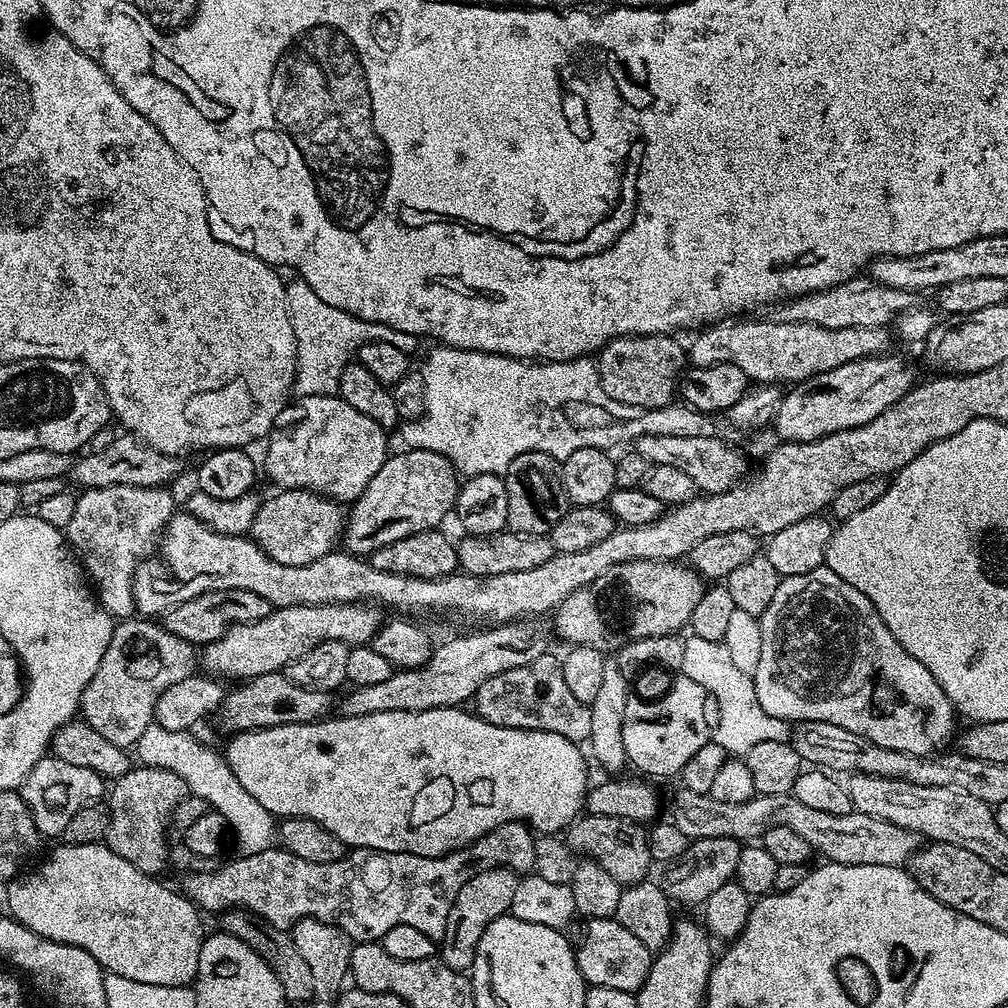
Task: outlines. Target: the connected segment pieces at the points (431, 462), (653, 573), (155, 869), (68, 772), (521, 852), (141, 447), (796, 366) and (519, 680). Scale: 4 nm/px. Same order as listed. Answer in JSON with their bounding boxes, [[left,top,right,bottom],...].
[[342,448,461,558],[620,560,706,638],[106,766,186,877],[22,754,105,838],[182,820,536,942],[70,434,180,489],[686,318,889,386],[474,654,590,742]]

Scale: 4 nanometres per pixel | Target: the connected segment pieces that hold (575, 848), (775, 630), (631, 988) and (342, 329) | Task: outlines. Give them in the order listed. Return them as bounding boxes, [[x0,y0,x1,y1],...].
[[566,814,654,886],[754,566,958,756],[575,918,654,994],[286,278,362,398]]

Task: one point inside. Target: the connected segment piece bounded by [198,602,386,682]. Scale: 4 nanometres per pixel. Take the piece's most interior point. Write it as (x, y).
(268, 645)

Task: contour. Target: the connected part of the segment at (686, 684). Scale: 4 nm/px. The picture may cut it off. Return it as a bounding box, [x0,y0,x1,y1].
[622,674,710,778]

